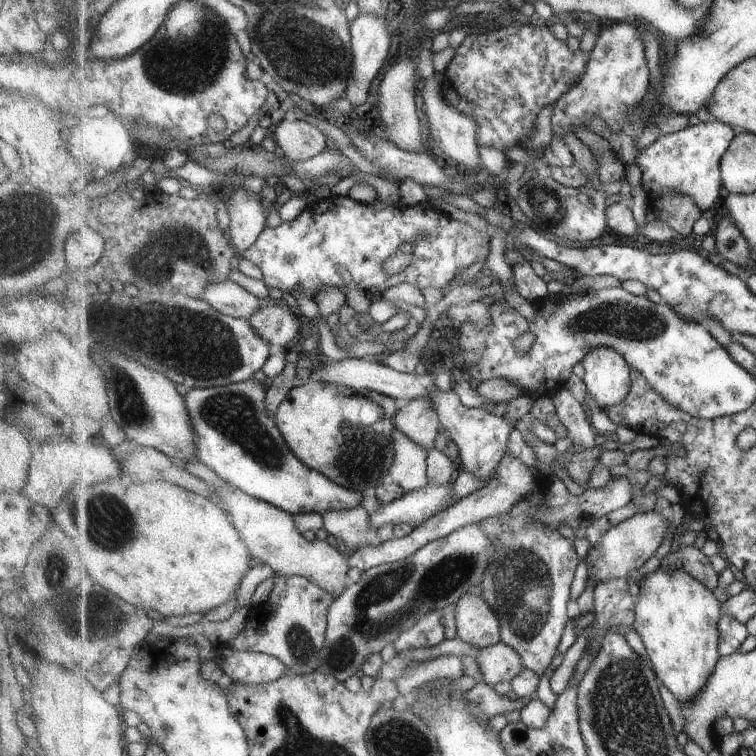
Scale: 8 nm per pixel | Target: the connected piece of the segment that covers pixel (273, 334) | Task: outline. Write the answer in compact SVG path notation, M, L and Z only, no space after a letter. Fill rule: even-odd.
M268 299L251 321L260 337L276 349L283 349L300 334L301 318L302 316L292 312L285 302L276 304L274 300Z

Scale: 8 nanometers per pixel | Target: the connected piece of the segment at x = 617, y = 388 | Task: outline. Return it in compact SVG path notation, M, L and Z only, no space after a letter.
M606 347L596 349L584 359L583 366L586 370L584 382L600 408L612 409L622 405L630 396L633 387L633 368L620 351Z

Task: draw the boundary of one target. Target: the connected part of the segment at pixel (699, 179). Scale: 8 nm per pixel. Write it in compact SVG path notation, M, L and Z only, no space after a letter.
M711 119L698 125L667 135L638 154L636 163L642 170L642 186L649 199L662 199L675 191L692 197L697 205L708 215L710 208L718 204L725 189L723 181L723 158L737 137L738 130L732 125Z

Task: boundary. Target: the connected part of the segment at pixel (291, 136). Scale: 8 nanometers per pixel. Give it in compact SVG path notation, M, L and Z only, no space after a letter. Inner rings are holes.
M289 115L275 128L279 150L292 161L307 161L332 148L326 134L314 124Z

